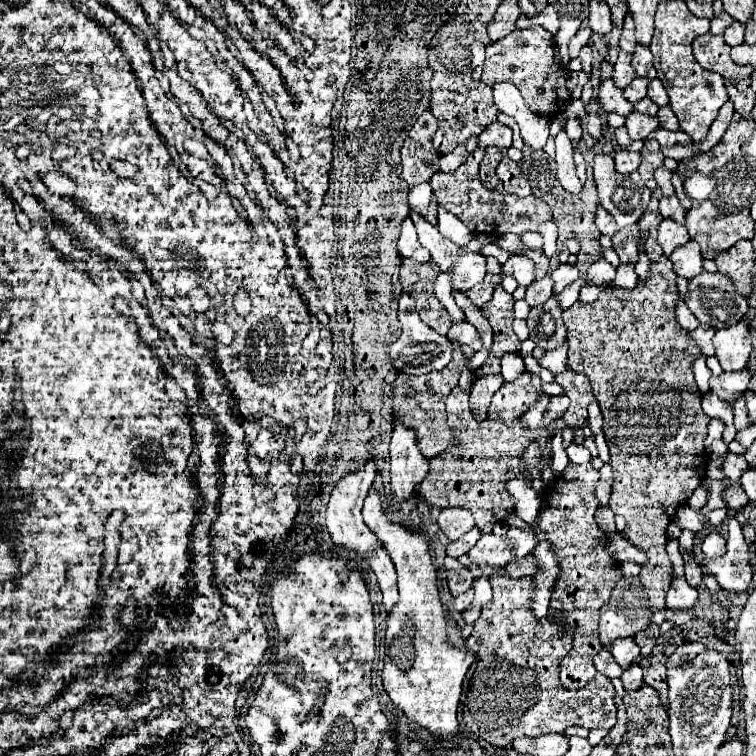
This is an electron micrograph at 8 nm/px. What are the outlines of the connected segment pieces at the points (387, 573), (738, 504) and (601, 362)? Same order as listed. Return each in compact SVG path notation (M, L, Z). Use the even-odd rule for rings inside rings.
M368 459L364 467L360 467L358 471L352 471L346 477L342 477L330 493L330 501L328 501L328 509L326 509L326 523L328 523L328 531L332 535L332 541L336 545L350 547L360 557L364 557L368 561L374 575L378 577L378 585L380 585L382 595L384 595L384 607L390 611L396 603L396 597L398 597L396 569L394 569L394 563L390 561L388 551L384 551L384 545L380 543L380 539L366 527L366 523L362 519L362 503L364 503L364 497L366 497L370 485L372 485L372 481L374 481L374 475L376 475L376 465L374 465L372 459Z
M739 482L734 483L723 492L723 499L726 507L733 511L741 511L749 503L748 496Z
M664 255L658 257L658 261L650 263L650 275L644 277L644 279L638 279L638 285L634 289L618 289L618 287L608 287L600 293L600 297L594 301L594 303L580 303L576 301L570 309L564 309L562 311L562 319L564 319L564 325L568 329L568 345L570 345L570 351L568 351L568 367L576 373L582 373L590 379L592 383L592 389L594 389L594 397L600 405L600 411L604 415L604 437L606 437L606 443L610 447L610 467L614 471L614 483L612 483L612 495L610 495L610 509L618 515L622 515L626 519L626 539L642 549L648 557L648 561L642 565L642 571L640 571L640 579L650 595L650 603L652 603L652 611L660 611L662 607L666 607L664 599L666 599L666 591L670 587L670 581L672 581L672 565L666 553L666 543L668 541L666 527L672 523L674 515L676 515L676 509L682 507L690 495L694 493L694 489L700 486L702 479L705 477L705 471L707 470L707 464L709 462L708 453L706 453L706 447L704 447L704 439L706 439L706 425L708 425L708 415L702 411L700 407L700 391L694 383L694 375L692 375L692 363L694 359L700 355L700 347L692 341L692 337L688 335L688 331L678 325L676 321L676 315L674 315L674 309L676 309L676 301L678 301L678 287L676 287L676 273L672 271L672 263L670 259L666 259Z

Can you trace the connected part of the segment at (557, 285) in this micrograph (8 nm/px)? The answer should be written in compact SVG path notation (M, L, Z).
M558 265L552 273L550 273L550 277L554 279L554 293L562 293L562 289L566 287L566 285L570 285L574 279L578 279L580 277L580 273L578 273L578 269L576 269L576 265Z

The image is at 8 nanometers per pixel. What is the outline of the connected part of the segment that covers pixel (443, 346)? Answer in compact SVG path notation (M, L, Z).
M402 295L400 297L400 305L398 305L398 319L402 323L402 335L398 337L398 341L392 345L392 363L398 371L404 371L408 375L426 375L434 369L442 369L452 355L452 343L448 341L448 337L438 335L432 327L428 327L420 317L418 311L414 307L414 299L410 295Z

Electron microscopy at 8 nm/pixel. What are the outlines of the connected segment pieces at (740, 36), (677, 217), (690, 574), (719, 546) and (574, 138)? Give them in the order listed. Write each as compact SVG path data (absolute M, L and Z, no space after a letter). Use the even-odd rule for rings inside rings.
M734 21L732 27L728 27L728 29L724 31L724 39L726 39L730 45L740 45L740 43L744 43L744 25L738 23L738 21Z
M670 195L670 197L662 197L660 199L660 215L664 219L674 219L676 223L684 223L686 211L682 209L678 197L676 195Z
M682 551L682 559L684 559L684 567L686 567L684 577L688 579L688 583L692 583L692 587L698 587L702 583L702 579L704 579L700 561L696 559L694 553L686 553L686 551Z
M710 533L704 541L702 541L702 553L706 557L720 557L726 551L726 539L720 533Z
M568 119L566 123L566 135L570 137L570 141L576 145L582 137L582 127L580 127L580 119Z

